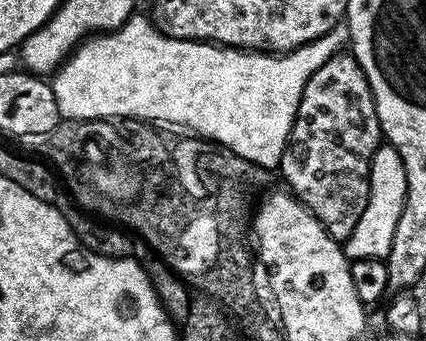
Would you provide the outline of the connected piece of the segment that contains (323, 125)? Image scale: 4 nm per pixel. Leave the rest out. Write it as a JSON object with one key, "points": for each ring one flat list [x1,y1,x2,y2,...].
{"points":[[352,54,332,55,323,61,323,65,319,65,319,69,315,69,315,73,311,73,307,85,303,85,297,119,293,123,279,168,279,174,285,178,284,186,293,198,299,200,319,220,332,239,349,239,355,225,359,225,359,217,363,217,363,209,367,209,369,204,369,166,373,154,382,143,383,136,371,85,363,69]]}

